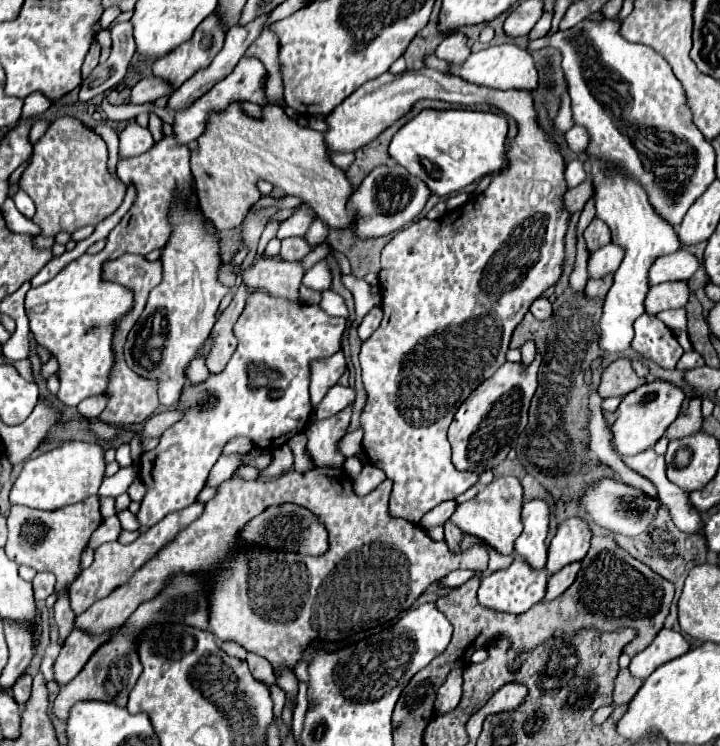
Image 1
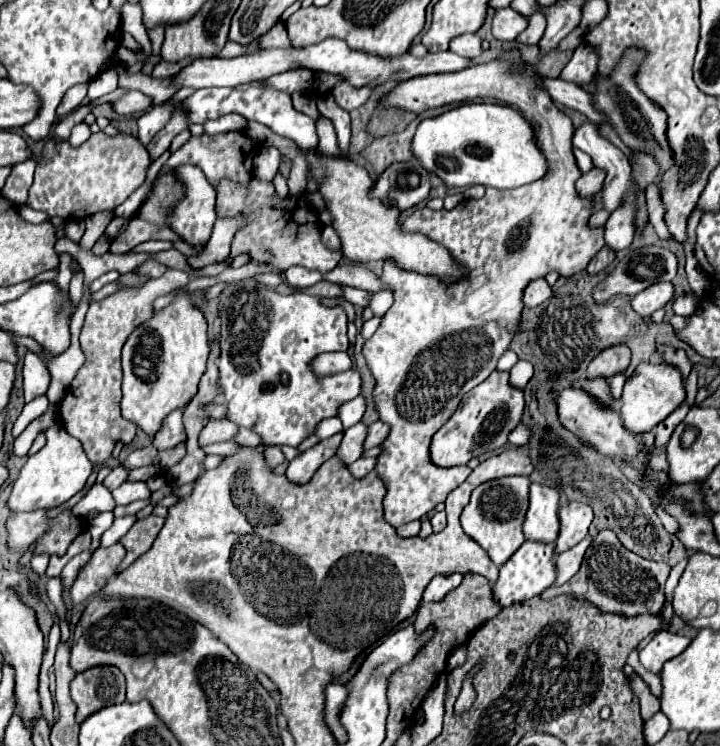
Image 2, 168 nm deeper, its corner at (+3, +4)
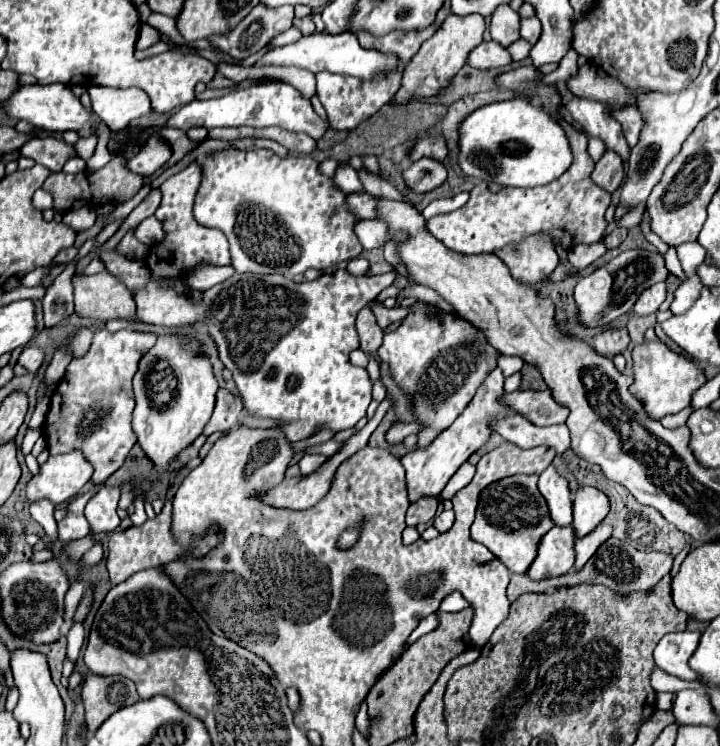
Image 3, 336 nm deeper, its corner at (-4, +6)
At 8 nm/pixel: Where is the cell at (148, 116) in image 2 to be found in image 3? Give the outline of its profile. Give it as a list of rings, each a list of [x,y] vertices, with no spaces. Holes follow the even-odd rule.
[[[260,81],[256,85],[250,87],[240,87],[236,85],[234,89],[230,89],[230,93],[224,93],[222,97],[216,99],[204,99],[204,101],[192,101],[184,107],[180,107],[180,111],[176,111],[170,121],[170,127],[188,131],[192,127],[206,127],[206,129],[214,129],[214,127],[280,127],[286,131],[302,131],[306,135],[310,135],[312,139],[320,139],[326,131],[328,125],[326,121],[312,109],[310,101],[304,99],[300,95],[300,91],[296,91],[292,85],[284,83],[284,81]]]

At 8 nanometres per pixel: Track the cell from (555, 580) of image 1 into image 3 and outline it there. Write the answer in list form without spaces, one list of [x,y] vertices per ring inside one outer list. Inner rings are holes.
[[[600,523],[592,533],[576,539],[576,563],[574,563],[574,569],[582,569],[582,565],[596,553],[596,549],[612,537],[612,531],[614,527],[612,525],[606,525],[606,523]]]

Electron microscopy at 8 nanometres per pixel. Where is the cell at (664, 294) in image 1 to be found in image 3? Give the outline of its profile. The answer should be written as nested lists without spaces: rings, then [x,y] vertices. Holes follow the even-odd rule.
[[[656,283],[656,285],[648,287],[648,289],[638,297],[638,301],[636,301],[636,305],[634,305],[634,313],[636,313],[636,315],[656,313],[664,299],[666,299],[666,283]]]

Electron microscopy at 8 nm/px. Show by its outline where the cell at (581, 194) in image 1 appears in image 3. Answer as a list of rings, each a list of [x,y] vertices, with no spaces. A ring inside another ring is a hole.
[[[606,151],[602,159],[596,163],[596,169],[592,171],[592,181],[606,189],[608,193],[614,193],[624,179],[624,161],[620,161],[618,153]]]

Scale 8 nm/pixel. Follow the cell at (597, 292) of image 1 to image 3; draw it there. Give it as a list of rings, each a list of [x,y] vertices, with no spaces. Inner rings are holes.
[[[616,227],[616,229],[604,239],[604,243],[606,243],[608,249],[614,249],[614,247],[618,247],[624,239],[626,239],[626,229],[624,229],[624,227]]]

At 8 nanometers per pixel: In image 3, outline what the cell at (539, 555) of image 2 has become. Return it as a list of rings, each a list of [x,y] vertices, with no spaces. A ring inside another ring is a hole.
[[[552,527],[540,541],[538,557],[528,569],[528,577],[534,581],[558,577],[572,569],[576,553],[574,553],[574,529],[568,527]]]

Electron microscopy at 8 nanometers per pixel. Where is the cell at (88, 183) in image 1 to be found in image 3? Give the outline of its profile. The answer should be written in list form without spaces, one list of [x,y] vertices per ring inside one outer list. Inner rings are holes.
[[[114,155],[112,161],[100,169],[100,171],[84,171],[78,175],[68,175],[68,173],[50,173],[48,179],[42,185],[46,191],[52,193],[54,197],[54,207],[60,211],[70,211],[70,209],[78,209],[78,207],[92,207],[96,209],[100,205],[102,197],[110,197],[110,199],[120,199],[120,201],[128,201],[132,195],[138,193],[138,189],[142,187],[142,175],[134,175],[126,169],[126,159],[120,155]]]

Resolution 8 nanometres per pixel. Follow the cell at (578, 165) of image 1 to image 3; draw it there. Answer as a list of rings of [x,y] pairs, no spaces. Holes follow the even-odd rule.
[[[592,137],[590,141],[588,141],[588,153],[590,153],[590,157],[594,159],[594,161],[598,161],[602,155],[604,155],[604,141],[600,141],[598,137]]]

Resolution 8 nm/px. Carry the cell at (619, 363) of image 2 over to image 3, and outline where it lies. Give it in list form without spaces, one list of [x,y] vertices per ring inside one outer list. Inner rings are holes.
[[[608,327],[604,331],[600,331],[594,337],[594,349],[606,357],[614,357],[616,353],[622,353],[630,343],[628,331],[624,327]]]

